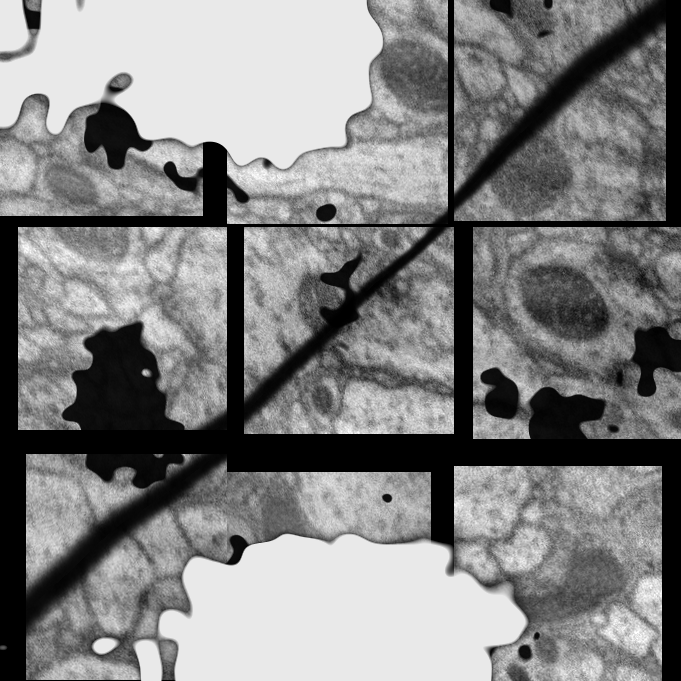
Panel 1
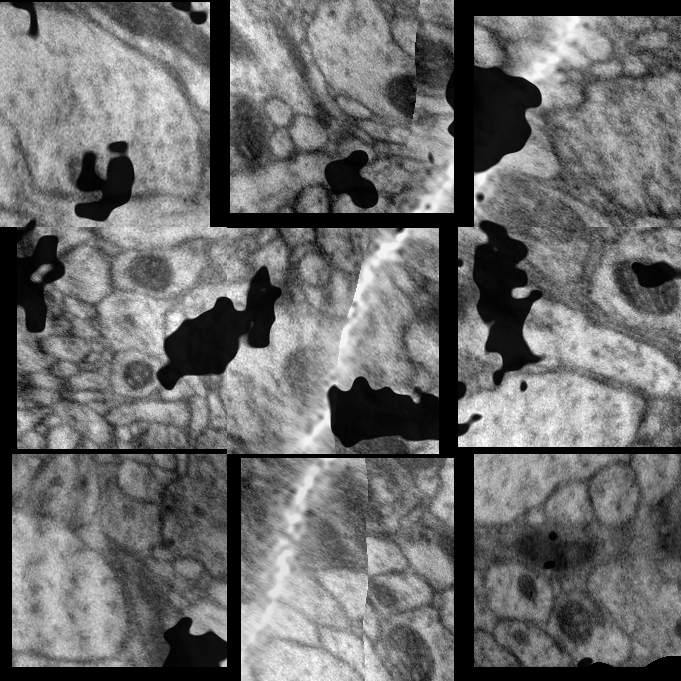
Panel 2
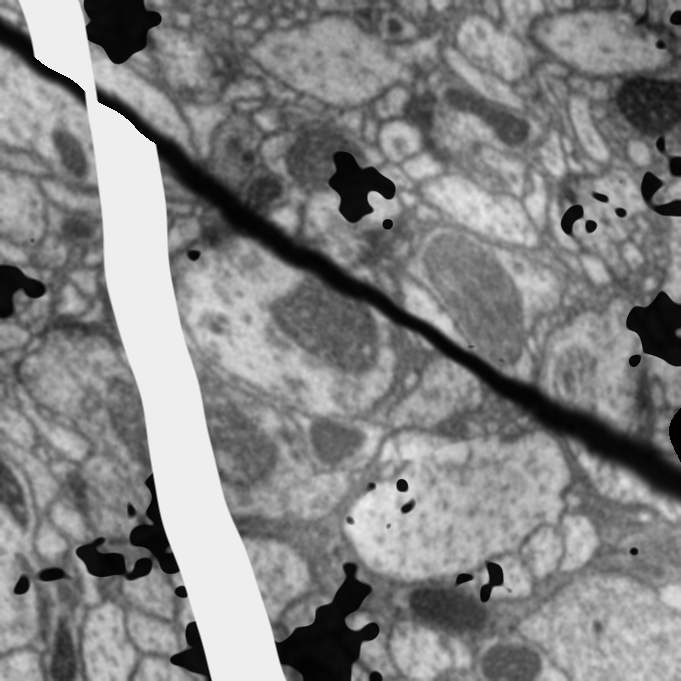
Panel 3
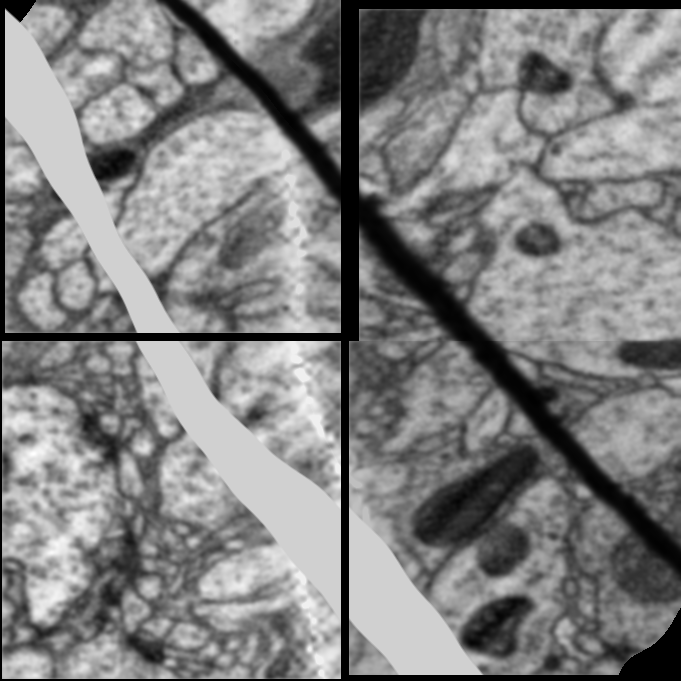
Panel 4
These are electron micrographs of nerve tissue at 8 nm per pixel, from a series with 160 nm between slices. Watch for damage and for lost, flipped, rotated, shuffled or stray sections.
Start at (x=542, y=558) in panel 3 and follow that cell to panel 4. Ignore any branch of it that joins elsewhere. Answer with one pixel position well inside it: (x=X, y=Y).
(x=75, y=285)

